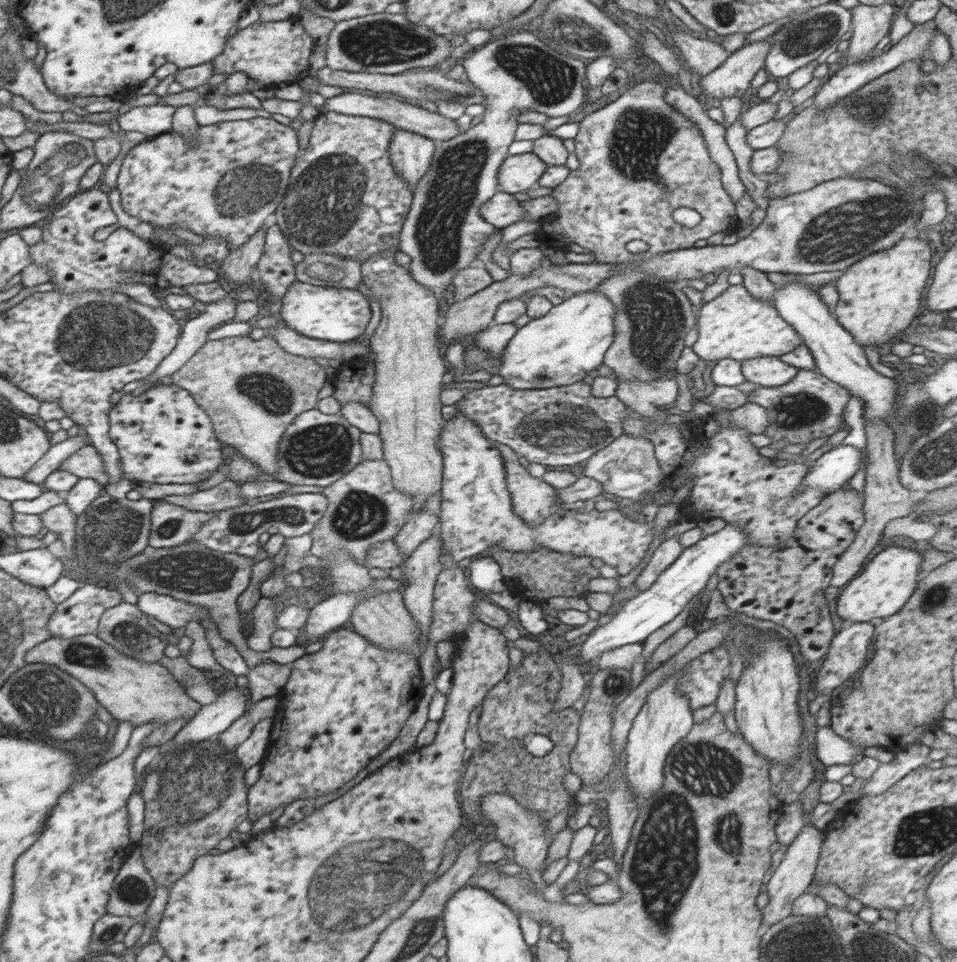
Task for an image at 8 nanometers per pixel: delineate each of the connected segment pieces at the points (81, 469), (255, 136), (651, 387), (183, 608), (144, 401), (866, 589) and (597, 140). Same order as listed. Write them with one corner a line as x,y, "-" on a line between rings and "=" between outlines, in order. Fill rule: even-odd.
84,445
80,450
76,450
60,466
68,472
75,473
77,477
93,478
101,485
109,484
112,479
105,468
103,457
95,446
=
272,118
220,122
206,127
196,126
193,138
183,138
179,132
168,131
153,137
150,141
145,140
128,151
124,160
122,160
123,163
118,174
117,190
120,191
122,197
121,205
123,209
130,216
136,216
144,222
149,222
155,229
162,227
169,231
168,228
171,225
178,224
178,227
201,234
204,238
220,236
228,242
229,248
236,248
247,243
259,228
264,228
274,222
274,213
277,211
279,202
284,198
286,190
290,187
291,170
300,153
297,131
276,122
=
601,364
601,367
595,370
594,376
615,378
618,383
615,394
617,399
642,416
655,419
656,422
661,420
656,417
658,409
673,405
676,396
678,396
678,383
675,379
668,379
667,377
651,382
629,382
629,380
617,378
615,372
612,372
612,369
605,364
=
148,592
143,593
138,598
137,608
147,614
150,618
156,618
160,622
167,624
172,629
185,626
190,620
200,621
206,617
211,617
212,611
184,601
176,600
167,595
=
157,382
134,393
122,394
120,401
111,408
108,436
119,447
119,458
127,479
133,483
198,484
218,472
229,446
215,435
211,417
196,404
195,397
186,388
=
888,547
876,554
866,568
856,576
836,599
836,614
850,622
870,622
872,618
896,615
912,597
917,588
920,569
924,567
923,555
917,550
=
638,82
608,106
592,114
581,114
577,120
579,131
574,138
575,155
580,166
571,170
569,176
553,189
552,197
556,200
557,209
538,220
538,235
543,241
557,249
578,244
590,250
598,262
623,263
692,248
698,240
707,240
716,232
736,230
739,219
735,204
723,188
721,168
712,160
698,126
666,104
666,90
658,82
-
680,207
697,210
701,221
693,227
678,224
673,212
-
630,240
644,240
648,250
643,253
628,251
626,244

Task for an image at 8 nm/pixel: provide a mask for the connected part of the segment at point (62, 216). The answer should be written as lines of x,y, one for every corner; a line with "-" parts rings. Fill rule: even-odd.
68,204
62,205
41,227
42,241
29,246
29,255
32,263
40,266
49,266
49,282
54,282
55,290
70,294
72,292
84,292
86,290
109,290
110,292
120,293
118,284
147,284
152,291
159,292
171,286
182,286
187,288
190,284
204,284
204,282
216,281
216,272
210,270
208,266
196,266
194,261
170,254
167,246
158,246
144,241
125,227
118,226
105,240
96,241
94,232
104,226
116,226
116,214
108,204

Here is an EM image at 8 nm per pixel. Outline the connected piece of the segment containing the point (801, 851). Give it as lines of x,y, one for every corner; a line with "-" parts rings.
804,825
796,838
788,845
780,865
773,872
767,883
769,902
762,910
762,929
767,930
769,926
780,922
791,914
792,901
804,894
815,880
815,870
821,853
823,838
821,832
815,825

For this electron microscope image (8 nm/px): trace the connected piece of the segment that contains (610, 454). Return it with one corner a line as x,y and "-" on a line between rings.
622,433
586,460
586,467
582,474
584,477
596,479
605,492
620,496
630,502
650,501
652,496
647,496
647,494
658,492
667,484
663,478
659,460
655,457
652,441
646,437
635,437
626,433

